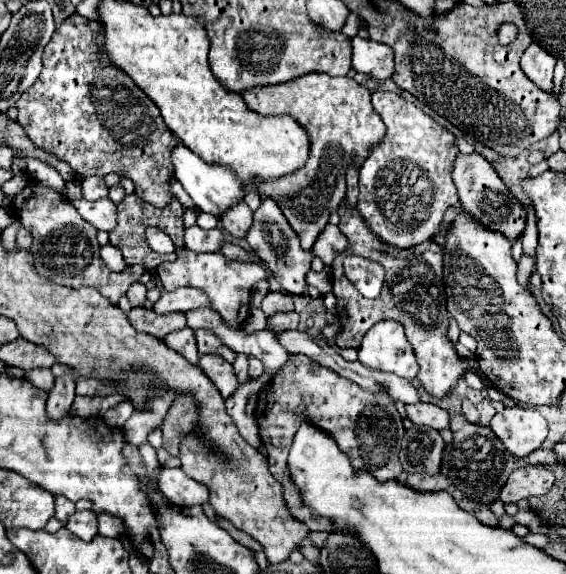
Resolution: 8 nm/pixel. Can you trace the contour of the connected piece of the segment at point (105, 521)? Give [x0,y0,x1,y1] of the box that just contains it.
[97,514,125,538]

